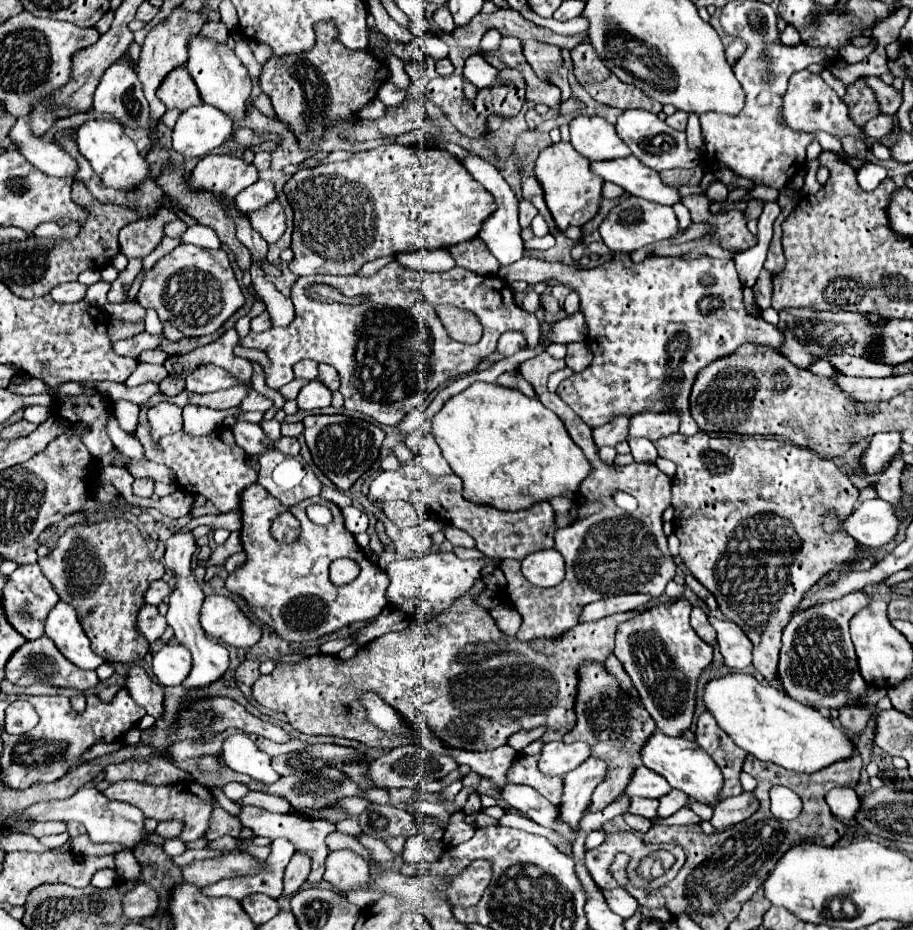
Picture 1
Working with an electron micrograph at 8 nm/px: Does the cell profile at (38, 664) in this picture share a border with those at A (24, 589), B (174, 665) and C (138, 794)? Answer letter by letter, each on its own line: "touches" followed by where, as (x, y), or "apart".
A: touches (35, 639)
B: apart
C: apart

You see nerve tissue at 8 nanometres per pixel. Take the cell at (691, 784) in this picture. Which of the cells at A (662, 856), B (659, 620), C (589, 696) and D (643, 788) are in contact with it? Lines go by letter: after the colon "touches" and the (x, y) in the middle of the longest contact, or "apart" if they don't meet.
A: apart
B: touches (668, 735)
C: touches (642, 747)
D: touches (659, 775)

